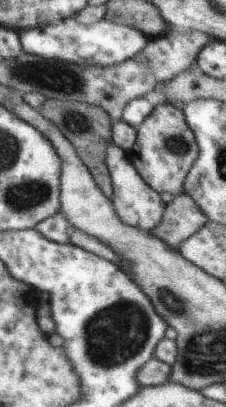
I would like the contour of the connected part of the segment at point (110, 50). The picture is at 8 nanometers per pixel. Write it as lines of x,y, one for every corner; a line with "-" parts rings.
107,18
99,22
84,25
75,19
65,19
59,22
20,31
22,50
25,53
40,56
53,62
64,62
96,67
113,66
133,58
148,44
149,34
139,28
129,28

